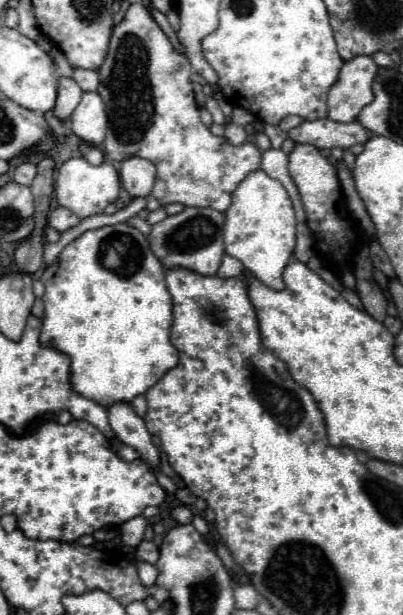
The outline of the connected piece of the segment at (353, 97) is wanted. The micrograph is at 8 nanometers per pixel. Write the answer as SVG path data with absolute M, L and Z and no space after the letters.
M357 55L347 61L341 67L335 85L329 89L329 119L343 123L355 121L363 105L369 105L373 101L371 81L375 79L375 73L377 65L367 55Z

